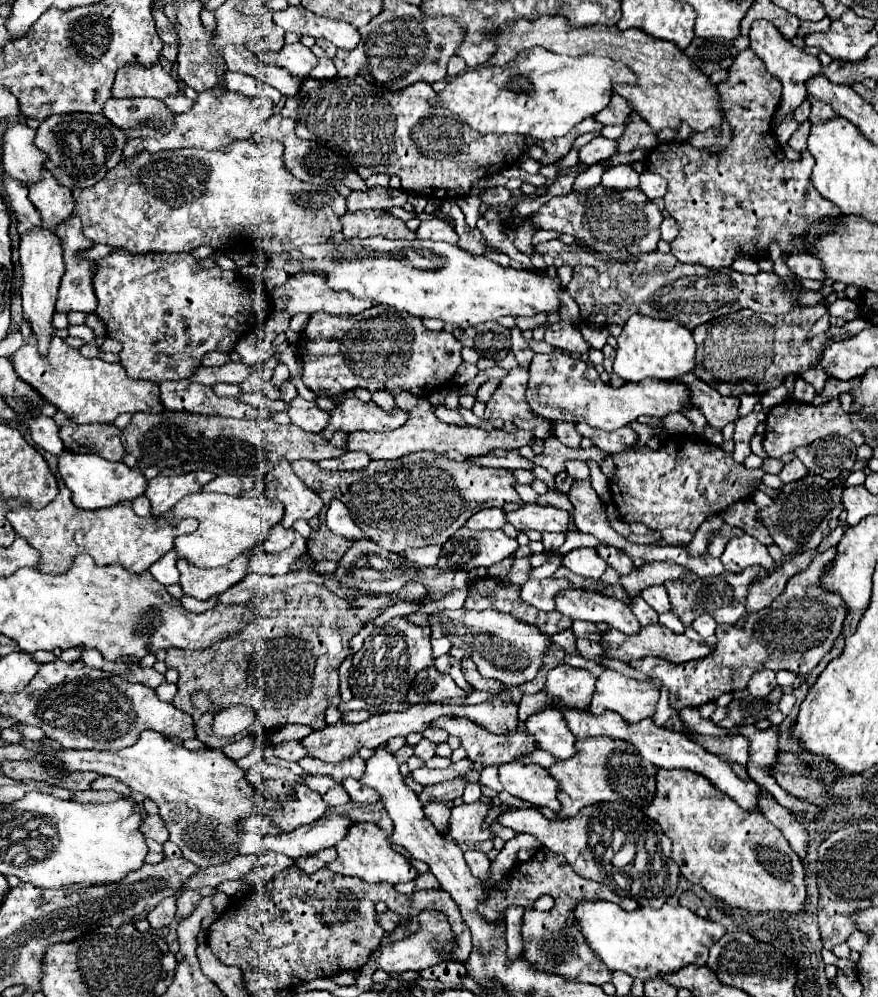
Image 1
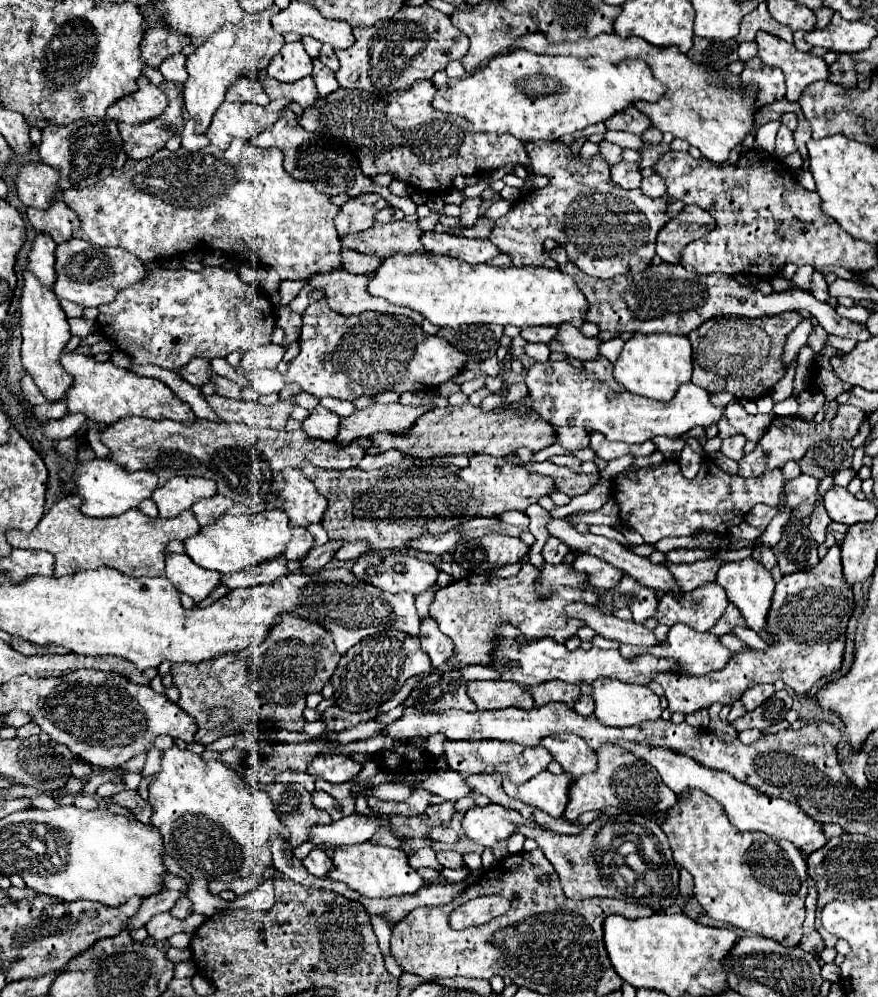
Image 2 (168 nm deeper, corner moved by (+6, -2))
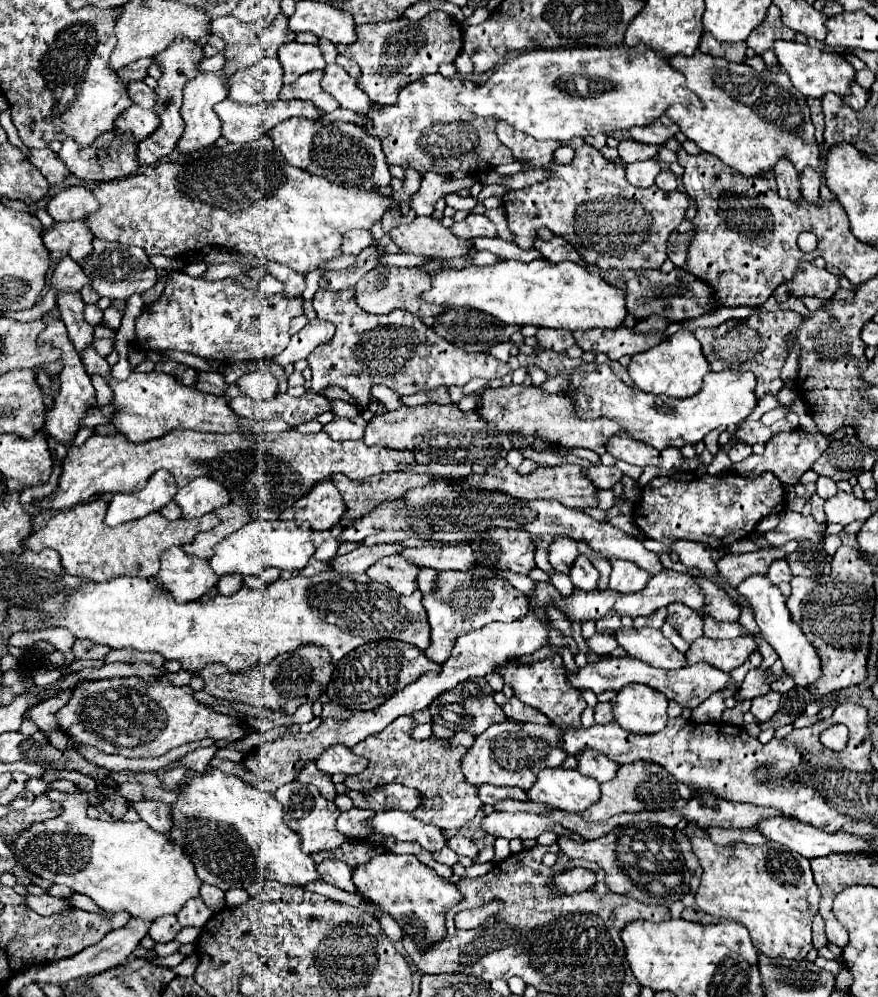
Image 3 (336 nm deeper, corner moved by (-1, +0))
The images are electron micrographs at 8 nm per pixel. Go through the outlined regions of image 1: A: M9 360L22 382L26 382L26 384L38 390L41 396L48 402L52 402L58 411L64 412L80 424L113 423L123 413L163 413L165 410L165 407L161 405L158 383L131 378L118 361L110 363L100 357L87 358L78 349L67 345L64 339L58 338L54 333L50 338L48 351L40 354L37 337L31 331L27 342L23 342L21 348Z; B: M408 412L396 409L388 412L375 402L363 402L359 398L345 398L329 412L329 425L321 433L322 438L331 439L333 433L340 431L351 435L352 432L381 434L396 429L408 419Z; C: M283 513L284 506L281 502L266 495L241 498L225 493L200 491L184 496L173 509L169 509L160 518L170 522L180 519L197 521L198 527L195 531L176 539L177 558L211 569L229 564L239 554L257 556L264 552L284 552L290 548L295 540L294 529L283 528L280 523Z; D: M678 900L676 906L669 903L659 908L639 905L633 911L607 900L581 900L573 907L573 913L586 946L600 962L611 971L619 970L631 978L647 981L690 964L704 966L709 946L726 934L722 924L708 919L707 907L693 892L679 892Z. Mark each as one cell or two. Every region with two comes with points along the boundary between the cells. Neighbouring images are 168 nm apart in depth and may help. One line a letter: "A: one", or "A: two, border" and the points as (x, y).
A: one
B: one
C: two, border (279, 523), (274, 524), (269, 529), (268, 536), (248, 553)
D: two, border (679, 904), (688, 907), (694, 913), (707, 919)

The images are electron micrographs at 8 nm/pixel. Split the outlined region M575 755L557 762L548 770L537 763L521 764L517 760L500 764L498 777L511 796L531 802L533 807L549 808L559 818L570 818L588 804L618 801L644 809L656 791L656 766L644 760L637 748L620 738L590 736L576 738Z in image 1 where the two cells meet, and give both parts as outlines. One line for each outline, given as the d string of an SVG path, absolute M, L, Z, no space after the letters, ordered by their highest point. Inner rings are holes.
M590 736L576 738L575 755L557 762L548 769L558 783L557 798L560 810L557 816L570 818L588 804L618 801L619 803L644 809L650 804L656 791L656 766L644 760L637 748L620 738Z
M517 760L500 764L498 770L498 777L500 782L511 796L516 796L525 801L531 802L533 807L549 808L551 812L558 812L560 810L560 803L557 798L558 783L556 779L549 774L548 770L537 763L521 764Z

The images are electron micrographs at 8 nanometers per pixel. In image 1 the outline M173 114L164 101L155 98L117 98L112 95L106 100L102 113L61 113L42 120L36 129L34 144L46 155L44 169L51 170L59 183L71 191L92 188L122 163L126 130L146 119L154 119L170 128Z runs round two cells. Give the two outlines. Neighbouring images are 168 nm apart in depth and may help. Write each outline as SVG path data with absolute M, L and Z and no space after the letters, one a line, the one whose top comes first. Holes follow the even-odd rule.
M110 96L106 100L102 114L113 125L126 131L146 119L154 119L164 127L172 127L173 112L164 101L150 97L117 98Z
M61 113L42 120L36 129L34 144L44 152L44 169L51 170L59 183L71 191L92 188L107 173L122 163L125 131L113 125L104 114Z

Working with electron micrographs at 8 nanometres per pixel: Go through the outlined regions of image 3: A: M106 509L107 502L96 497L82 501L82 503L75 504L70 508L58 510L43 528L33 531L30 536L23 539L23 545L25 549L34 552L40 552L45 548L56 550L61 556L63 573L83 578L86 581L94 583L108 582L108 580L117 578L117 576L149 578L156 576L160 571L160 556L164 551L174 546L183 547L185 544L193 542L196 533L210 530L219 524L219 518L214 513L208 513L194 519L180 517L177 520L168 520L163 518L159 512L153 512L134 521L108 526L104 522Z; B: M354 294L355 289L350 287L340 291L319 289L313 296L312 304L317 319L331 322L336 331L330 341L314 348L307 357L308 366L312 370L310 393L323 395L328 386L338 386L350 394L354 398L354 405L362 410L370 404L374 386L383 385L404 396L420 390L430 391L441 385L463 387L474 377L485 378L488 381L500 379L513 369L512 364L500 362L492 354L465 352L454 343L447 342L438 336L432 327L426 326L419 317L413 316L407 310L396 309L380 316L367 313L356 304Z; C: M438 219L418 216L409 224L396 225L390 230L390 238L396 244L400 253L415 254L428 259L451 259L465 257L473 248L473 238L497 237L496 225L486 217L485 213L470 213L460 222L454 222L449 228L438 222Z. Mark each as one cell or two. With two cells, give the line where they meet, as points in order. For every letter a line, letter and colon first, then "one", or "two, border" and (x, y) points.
A: one
B: one
C: two, border (448, 228), (458, 237), (471, 240)

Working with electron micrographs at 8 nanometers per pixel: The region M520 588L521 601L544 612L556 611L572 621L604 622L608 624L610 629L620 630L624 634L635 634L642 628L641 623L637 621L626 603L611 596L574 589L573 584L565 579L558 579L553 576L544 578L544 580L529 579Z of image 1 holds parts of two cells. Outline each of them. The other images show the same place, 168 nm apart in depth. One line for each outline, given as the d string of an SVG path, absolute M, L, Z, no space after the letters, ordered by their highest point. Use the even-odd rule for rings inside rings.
M550 576L549 578L544 578L544 580L529 579L528 582L525 582L524 586L520 588L522 602L534 606L534 608L538 608L538 610L549 612L556 611L555 595L560 592L560 590L567 590L574 587L568 580Z
M571 588L560 590L554 601L556 612L572 621L604 622L624 634L635 634L642 628L628 605L618 598Z

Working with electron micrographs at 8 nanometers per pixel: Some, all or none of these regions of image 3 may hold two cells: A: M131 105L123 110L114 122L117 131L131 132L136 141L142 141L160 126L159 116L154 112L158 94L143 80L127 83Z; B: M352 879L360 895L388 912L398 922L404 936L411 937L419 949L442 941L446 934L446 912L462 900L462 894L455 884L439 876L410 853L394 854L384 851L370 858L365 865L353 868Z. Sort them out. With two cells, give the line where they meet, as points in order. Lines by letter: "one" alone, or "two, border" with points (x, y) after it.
A: one
B: one

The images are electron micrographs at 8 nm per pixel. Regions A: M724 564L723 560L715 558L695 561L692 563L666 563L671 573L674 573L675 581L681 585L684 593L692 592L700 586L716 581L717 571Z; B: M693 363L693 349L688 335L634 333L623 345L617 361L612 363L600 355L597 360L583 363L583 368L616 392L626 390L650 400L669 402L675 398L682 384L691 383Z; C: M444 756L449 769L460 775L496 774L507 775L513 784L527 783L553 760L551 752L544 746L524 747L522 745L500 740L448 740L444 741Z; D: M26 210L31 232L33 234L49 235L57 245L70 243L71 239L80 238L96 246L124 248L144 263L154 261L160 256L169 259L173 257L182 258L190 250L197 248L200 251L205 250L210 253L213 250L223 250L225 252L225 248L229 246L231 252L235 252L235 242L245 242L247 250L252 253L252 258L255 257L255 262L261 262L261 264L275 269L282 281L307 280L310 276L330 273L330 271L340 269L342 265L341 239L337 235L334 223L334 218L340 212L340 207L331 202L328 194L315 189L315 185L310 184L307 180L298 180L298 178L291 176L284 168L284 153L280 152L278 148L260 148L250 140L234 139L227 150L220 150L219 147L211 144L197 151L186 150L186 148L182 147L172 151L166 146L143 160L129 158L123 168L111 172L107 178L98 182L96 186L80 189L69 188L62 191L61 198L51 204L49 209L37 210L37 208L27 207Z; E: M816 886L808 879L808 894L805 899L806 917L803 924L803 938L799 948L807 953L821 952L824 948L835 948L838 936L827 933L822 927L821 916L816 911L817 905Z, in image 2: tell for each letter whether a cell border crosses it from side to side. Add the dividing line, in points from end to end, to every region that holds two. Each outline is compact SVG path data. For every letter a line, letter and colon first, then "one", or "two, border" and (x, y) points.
A: one
B: two, border (614, 363), (614, 379), (625, 389)
C: one
D: two, border (61, 198), (76, 215), (79, 222), (79, 226), (73, 233), (74, 237)
E: two, border (817, 914), (815, 917), (815, 929), (826, 947)

